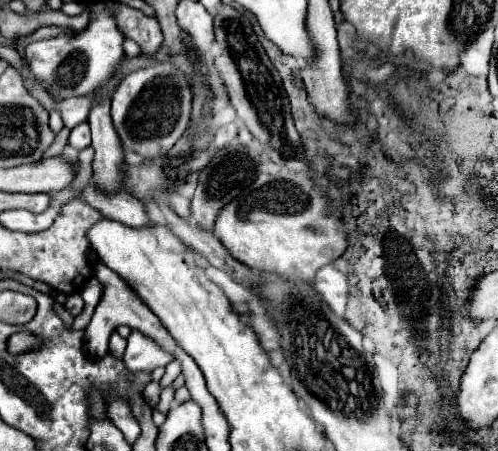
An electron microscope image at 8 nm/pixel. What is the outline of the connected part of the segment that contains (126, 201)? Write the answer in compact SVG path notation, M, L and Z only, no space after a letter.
M92 183L82 191L80 199L84 199L88 205L92 205L94 209L98 209L104 217L110 217L114 221L120 221L128 227L144 227L150 225L150 217L148 211L144 207L144 203L140 199L136 199L130 193L112 193L106 195L102 191L98 191Z

